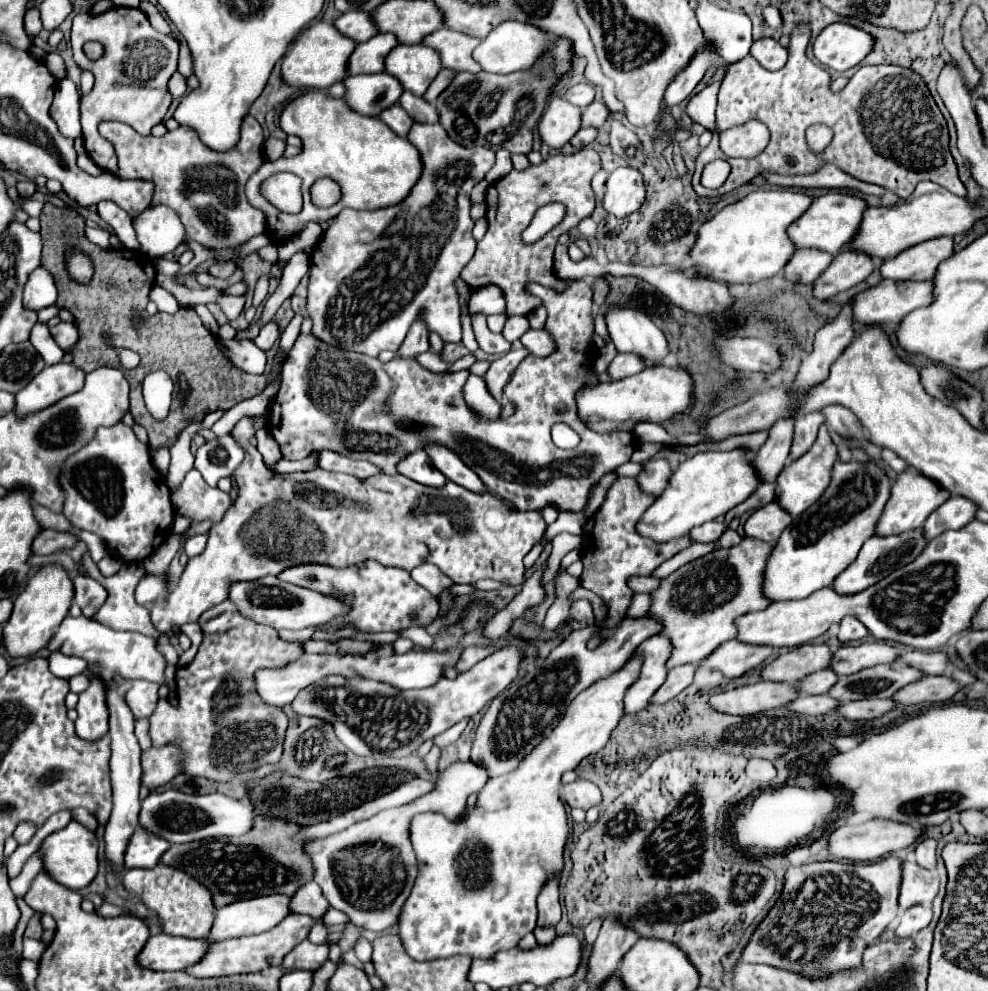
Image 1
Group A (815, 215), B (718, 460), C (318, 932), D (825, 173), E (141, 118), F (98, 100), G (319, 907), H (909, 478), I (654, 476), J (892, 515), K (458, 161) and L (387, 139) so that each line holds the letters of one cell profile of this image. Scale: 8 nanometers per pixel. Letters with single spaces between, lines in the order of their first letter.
A
B
C
D
E F
G
H J
I
K
L

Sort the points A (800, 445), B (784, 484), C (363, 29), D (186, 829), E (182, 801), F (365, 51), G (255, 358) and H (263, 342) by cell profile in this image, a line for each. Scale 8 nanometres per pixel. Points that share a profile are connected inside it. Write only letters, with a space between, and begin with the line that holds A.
A
B
C
D E
F
G
H

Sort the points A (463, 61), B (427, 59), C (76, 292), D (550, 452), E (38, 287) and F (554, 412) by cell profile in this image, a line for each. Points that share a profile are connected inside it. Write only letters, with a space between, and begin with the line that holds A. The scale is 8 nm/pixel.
A
B
C
D F
E

